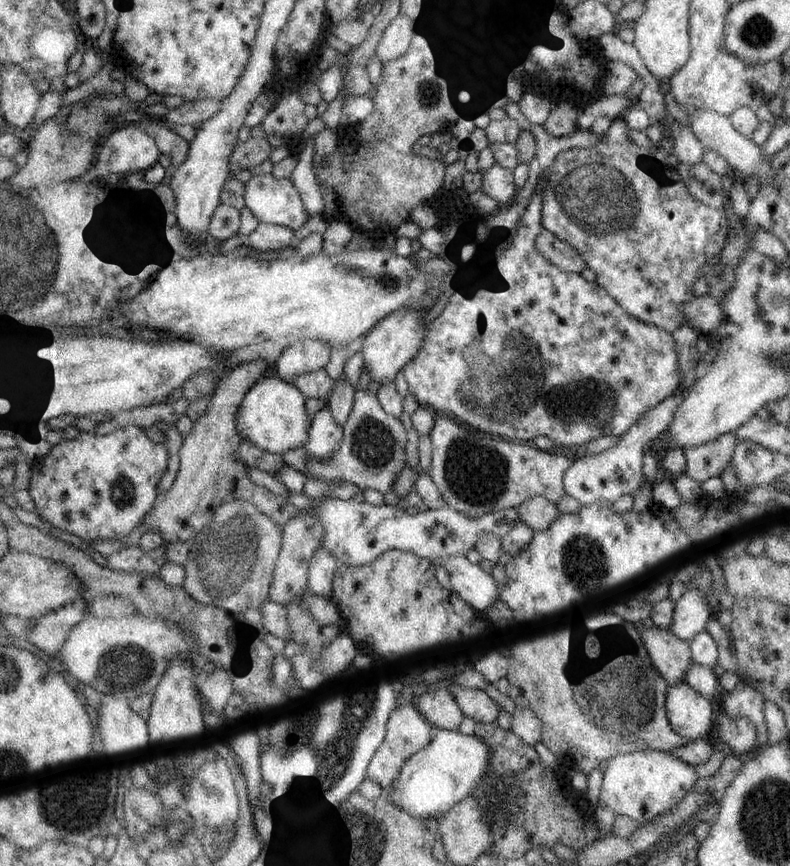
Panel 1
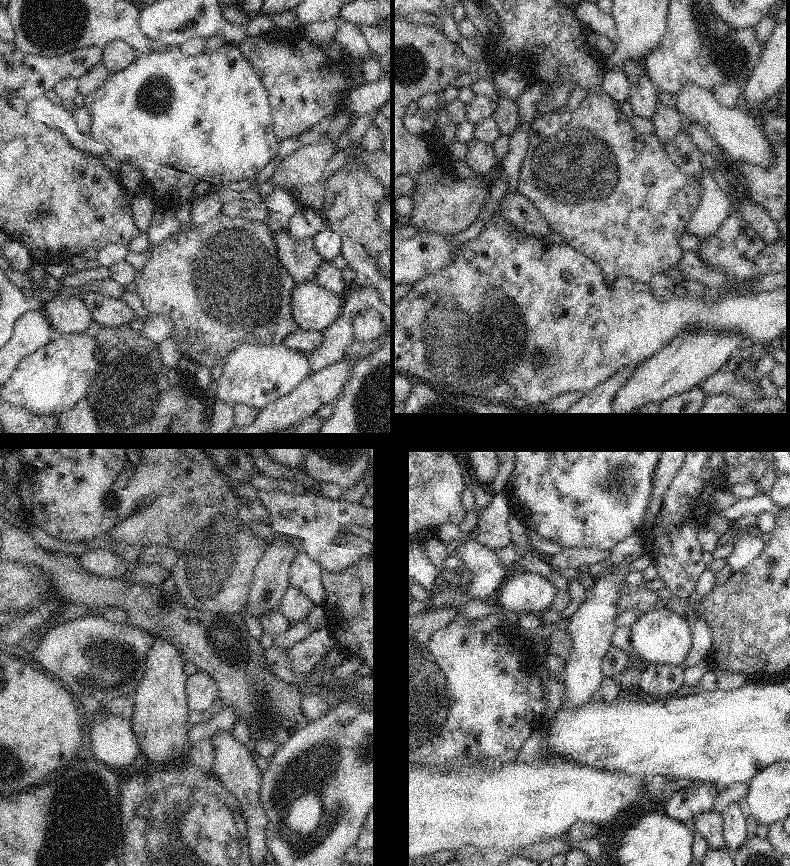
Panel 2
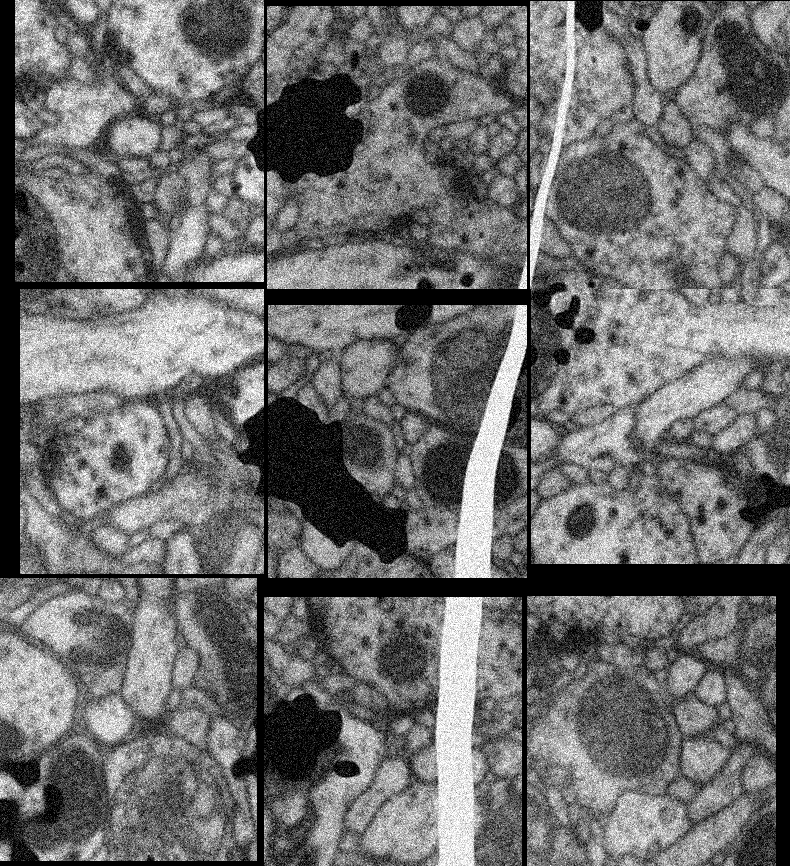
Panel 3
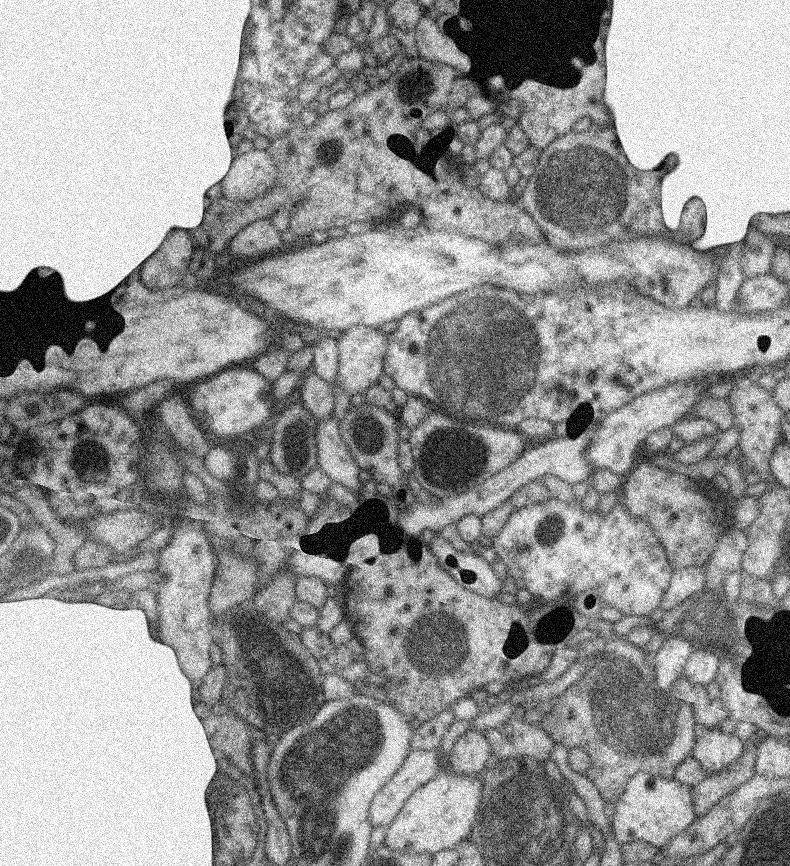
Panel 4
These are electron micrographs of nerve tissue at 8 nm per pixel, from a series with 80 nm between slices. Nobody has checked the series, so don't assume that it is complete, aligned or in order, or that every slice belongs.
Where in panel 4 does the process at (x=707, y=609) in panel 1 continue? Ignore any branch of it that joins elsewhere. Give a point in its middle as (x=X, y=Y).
(x=670, y=660)

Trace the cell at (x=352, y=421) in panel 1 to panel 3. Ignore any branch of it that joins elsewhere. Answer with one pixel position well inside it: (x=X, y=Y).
(x=366, y=449)

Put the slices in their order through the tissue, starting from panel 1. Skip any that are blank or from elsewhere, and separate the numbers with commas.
1, 2, 3, 4

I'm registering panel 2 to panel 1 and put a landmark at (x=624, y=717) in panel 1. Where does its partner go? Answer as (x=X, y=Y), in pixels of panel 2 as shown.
(x=246, y=310)

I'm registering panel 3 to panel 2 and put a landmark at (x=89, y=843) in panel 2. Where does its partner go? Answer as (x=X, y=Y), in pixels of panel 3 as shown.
(x=75, y=815)

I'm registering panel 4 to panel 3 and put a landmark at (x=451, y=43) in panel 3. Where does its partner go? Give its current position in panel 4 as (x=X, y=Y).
(x=438, y=35)

